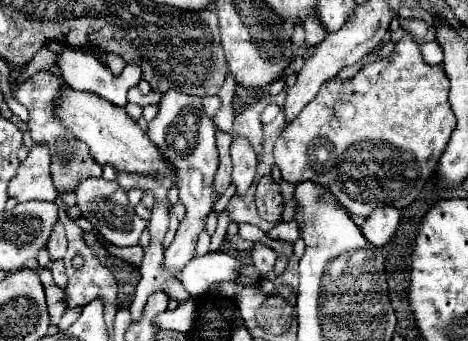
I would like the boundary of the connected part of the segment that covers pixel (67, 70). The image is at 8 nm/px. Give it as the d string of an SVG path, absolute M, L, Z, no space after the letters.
M64 47L64 51L58 55L56 65L60 67L60 75L64 79L64 83L74 89L74 91L88 91L94 93L106 101L110 101L116 107L124 107L127 101L127 93L130 87L134 87L142 81L142 69L138 65L128 63L124 67L120 75L114 75L104 63L100 63L92 53L82 51L82 49L72 49L72 47Z

